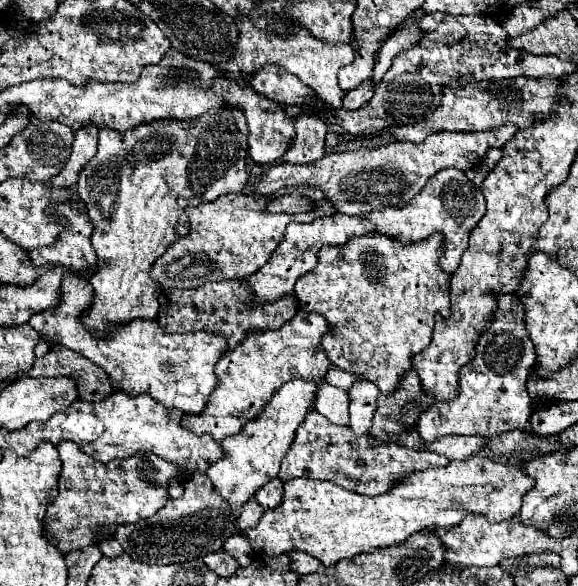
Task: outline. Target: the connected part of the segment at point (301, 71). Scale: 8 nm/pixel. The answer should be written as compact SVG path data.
M240 17L236 19L236 25L240 29L240 41L238 41L238 47L234 51L234 57L226 63L220 63L218 69L232 81L240 83L240 85L248 85L248 75L262 69L266 63L276 63L280 67L284 67L288 73L296 75L302 83L306 83L308 87L312 87L318 95L318 99L322 103L326 103L328 107L332 109L340 109L342 107L342 97L344 97L344 91L338 87L338 69L352 63L354 59L354 49L348 45L348 43L342 43L342 45L326 45L318 39L314 39L308 31L304 29L294 29L294 35L288 37L288 39L282 39L282 37L276 37L272 31L260 31L252 25L250 19L246 17Z

